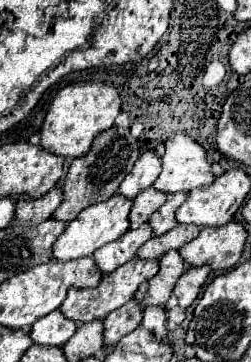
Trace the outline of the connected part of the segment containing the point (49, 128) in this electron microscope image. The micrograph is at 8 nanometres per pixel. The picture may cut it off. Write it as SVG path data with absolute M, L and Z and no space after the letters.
M87 82L87 84L69 84L57 92L53 98L45 122L41 126L41 140L39 146L55 156L63 158L81 158L89 152L91 142L97 134L111 128L115 118L121 112L121 100L113 86L101 82Z

